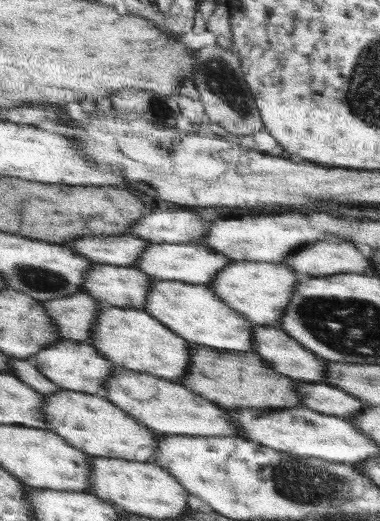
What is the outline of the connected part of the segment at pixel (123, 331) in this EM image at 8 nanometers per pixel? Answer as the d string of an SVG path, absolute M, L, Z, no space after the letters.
M103 305L98 315L98 323L94 326L93 337L88 340L89 345L96 347L100 354L111 360L116 367L124 367L135 372L149 373L153 376L179 382L188 375L189 361L193 353L193 343L188 342L167 326L162 325L155 317L143 309L117 308Z

